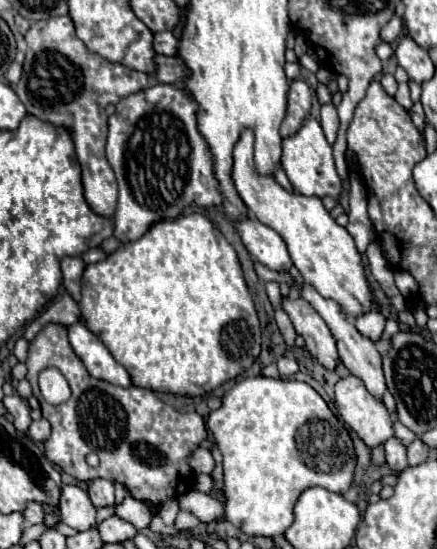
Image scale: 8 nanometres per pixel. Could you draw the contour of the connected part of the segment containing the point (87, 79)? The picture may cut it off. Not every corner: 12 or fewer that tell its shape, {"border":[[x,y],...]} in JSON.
{"border":[[70,16],[32,22],[16,94],[66,126],[84,196],[114,216],[104,108],[148,74],[90,52]]}

